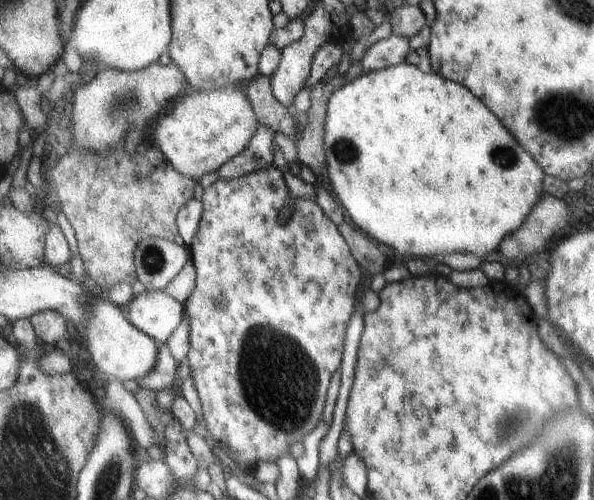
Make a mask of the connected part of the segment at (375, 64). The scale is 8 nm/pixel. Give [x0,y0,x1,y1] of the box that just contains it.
[362,33,410,74]

